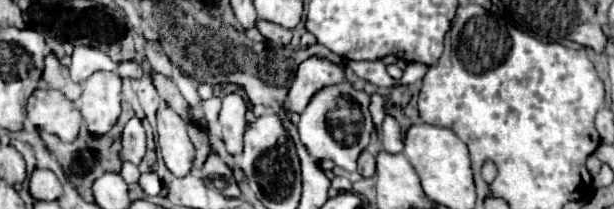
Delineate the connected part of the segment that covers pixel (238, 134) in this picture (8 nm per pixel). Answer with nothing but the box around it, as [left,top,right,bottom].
[218,94,246,156]

